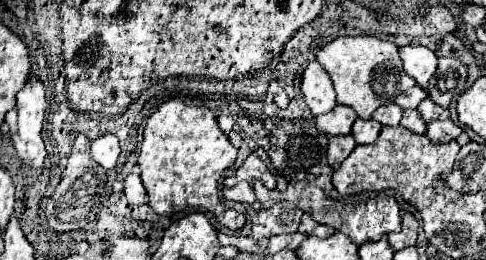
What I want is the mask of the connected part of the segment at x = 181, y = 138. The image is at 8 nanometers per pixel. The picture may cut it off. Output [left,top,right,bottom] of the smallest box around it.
[137,99,245,231]

